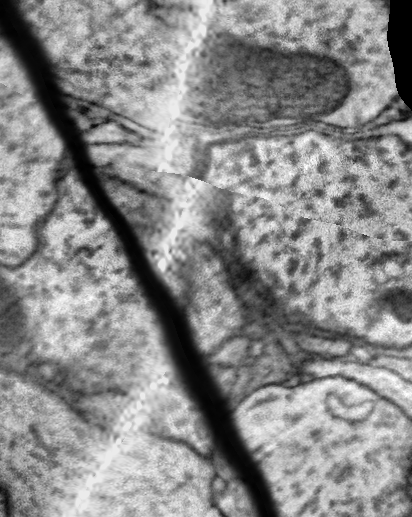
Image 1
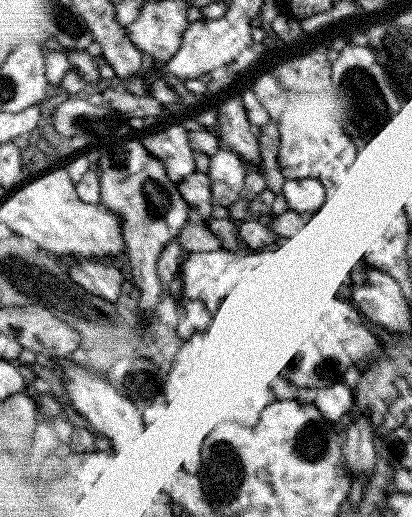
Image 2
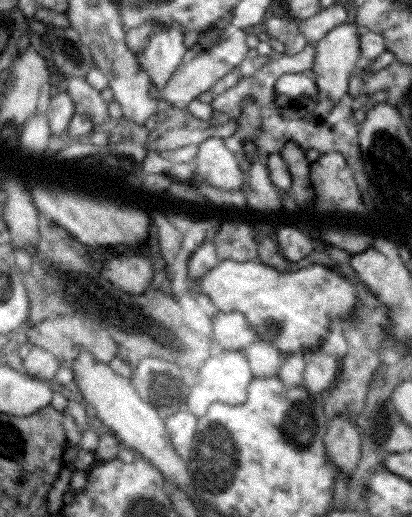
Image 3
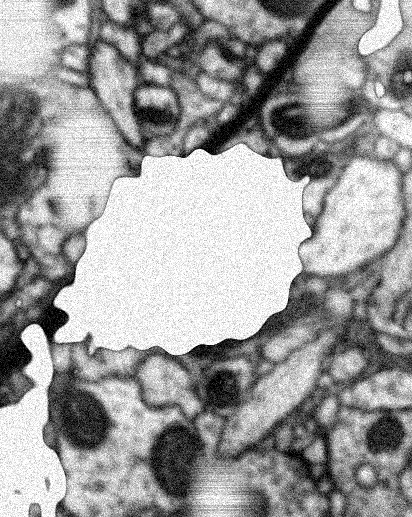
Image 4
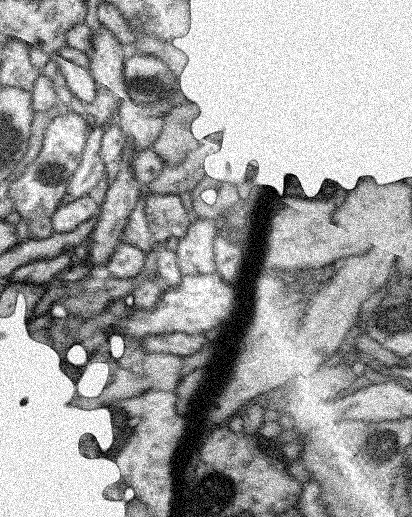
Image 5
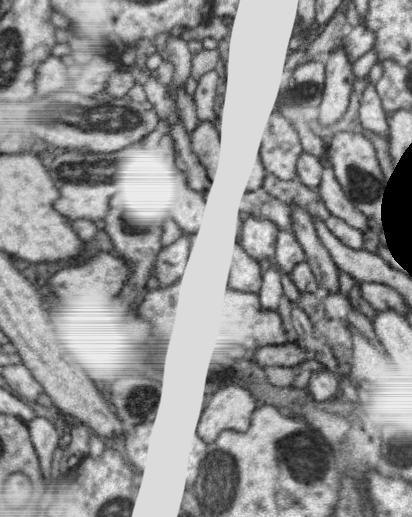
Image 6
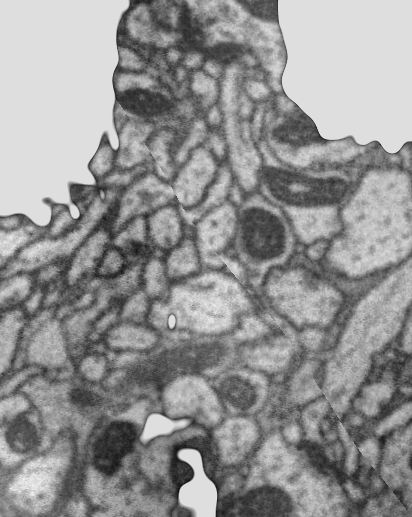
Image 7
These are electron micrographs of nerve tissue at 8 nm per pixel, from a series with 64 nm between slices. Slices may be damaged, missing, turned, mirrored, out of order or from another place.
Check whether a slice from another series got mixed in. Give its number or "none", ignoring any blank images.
1

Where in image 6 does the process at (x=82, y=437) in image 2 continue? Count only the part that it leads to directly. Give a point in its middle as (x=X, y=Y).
(x=80, y=444)

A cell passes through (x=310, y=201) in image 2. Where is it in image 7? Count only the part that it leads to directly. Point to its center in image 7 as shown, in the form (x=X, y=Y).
(x=66, y=220)

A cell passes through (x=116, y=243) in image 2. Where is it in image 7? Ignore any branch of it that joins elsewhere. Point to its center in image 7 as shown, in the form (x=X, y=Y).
(x=382, y=224)

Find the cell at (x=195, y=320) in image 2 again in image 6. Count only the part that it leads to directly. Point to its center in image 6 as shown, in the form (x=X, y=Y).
(x=291, y=355)

